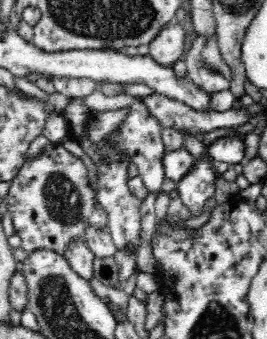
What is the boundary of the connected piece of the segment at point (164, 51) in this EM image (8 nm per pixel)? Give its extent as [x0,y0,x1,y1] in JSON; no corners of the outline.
[149,20,184,68]

